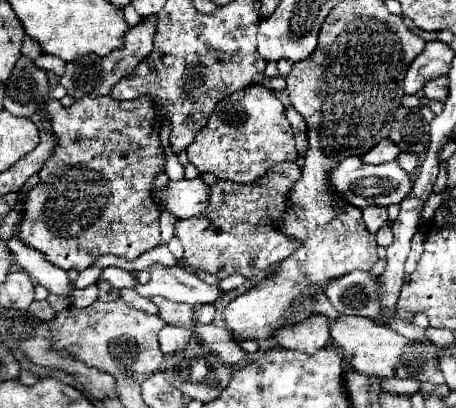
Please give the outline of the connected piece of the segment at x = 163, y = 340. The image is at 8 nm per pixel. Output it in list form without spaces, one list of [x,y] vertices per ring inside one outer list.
[[[164,326],[158,332],[160,350],[164,354],[174,354],[178,350],[186,350],[188,342],[190,342],[190,336],[192,336],[192,332],[188,332],[188,330],[180,330],[180,328],[174,328],[174,326]]]

